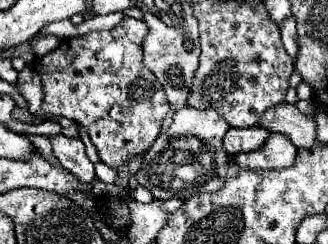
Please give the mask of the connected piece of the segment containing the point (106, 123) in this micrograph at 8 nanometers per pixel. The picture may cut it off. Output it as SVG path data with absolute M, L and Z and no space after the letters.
M124 17L114 29L110 31L94 31L72 39L62 39L60 45L34 61L34 71L42 79L44 89L44 103L40 115L36 115L36 123L42 123L46 115L62 115L78 125L88 129L90 141L94 143L98 157L112 169L128 163L132 157L142 155L150 145L156 141L162 121L170 111L168 99L156 75L144 67L142 63L142 43L148 35L148 25L144 21Z

